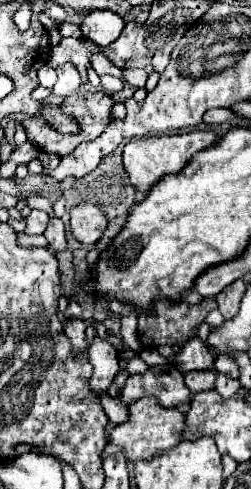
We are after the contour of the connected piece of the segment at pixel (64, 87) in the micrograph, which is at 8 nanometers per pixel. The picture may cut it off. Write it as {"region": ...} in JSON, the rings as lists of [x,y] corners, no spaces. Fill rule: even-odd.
{"region":[[[62,64],[56,68],[56,72],[58,72],[58,80],[52,88],[54,96],[70,96],[80,88],[82,82],[80,82],[80,76],[72,64]]]}

